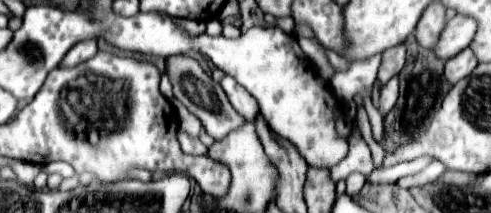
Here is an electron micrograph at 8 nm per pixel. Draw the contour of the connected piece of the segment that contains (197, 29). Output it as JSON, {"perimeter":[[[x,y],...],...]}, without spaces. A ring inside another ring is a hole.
{"perimeter":[[[172,17],[172,20],[178,26],[186,29],[186,31],[188,31],[188,33],[190,33],[190,35],[192,36],[200,35],[206,30],[206,23],[203,21],[188,20],[174,17]]]}

